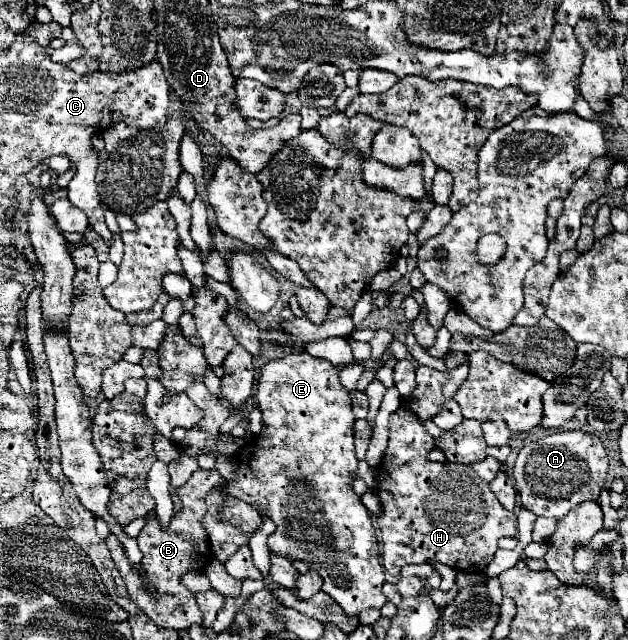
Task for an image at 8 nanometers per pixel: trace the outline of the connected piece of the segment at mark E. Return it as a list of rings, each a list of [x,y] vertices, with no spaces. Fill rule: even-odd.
[[[303,348],[289,352],[281,360],[273,360],[261,368],[257,382],[257,406],[263,414],[263,430],[235,456],[237,480],[223,480],[207,494],[207,514],[201,524],[209,536],[213,554],[227,562],[241,546],[249,544],[249,536],[239,532],[233,524],[221,522],[217,512],[225,506],[225,500],[237,498],[257,508],[261,516],[269,516],[275,522],[275,532],[269,536],[269,552],[289,560],[307,562],[323,578],[321,590],[329,594],[349,616],[361,614],[365,608],[381,608],[387,598],[381,592],[383,566],[379,560],[379,544],[373,522],[361,498],[353,492],[353,480],[357,474],[357,458],[353,448],[353,422],[349,390],[339,382],[339,370],[327,360],[309,356]]]

